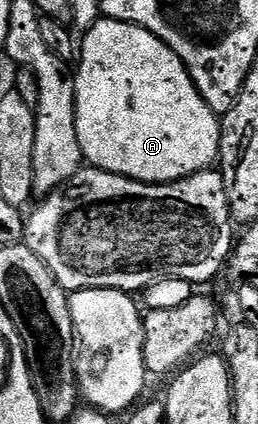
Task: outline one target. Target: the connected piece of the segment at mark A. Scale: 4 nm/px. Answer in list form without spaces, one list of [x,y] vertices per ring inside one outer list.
[[[98,18],[98,21],[86,32],[86,37],[80,40],[80,56],[82,61],[78,64],[78,72],[74,76],[74,89],[76,90],[76,134],[80,138],[82,155],[87,165],[111,172],[117,176],[126,176],[130,180],[142,180],[146,184],[171,184],[174,180],[182,180],[197,172],[205,172],[219,159],[219,144],[221,130],[219,117],[204,102],[198,88],[192,82],[188,70],[180,62],[180,58],[160,38],[156,38],[148,30],[123,20],[107,20]]]

